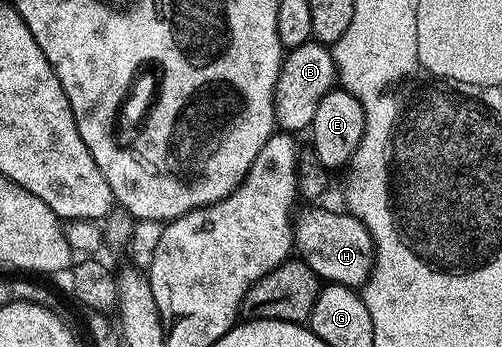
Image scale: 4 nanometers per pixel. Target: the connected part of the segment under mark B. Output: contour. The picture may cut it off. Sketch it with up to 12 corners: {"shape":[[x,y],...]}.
{"shape":[[314,40],[286,51],[278,125],[306,131],[336,89],[335,57]]}

